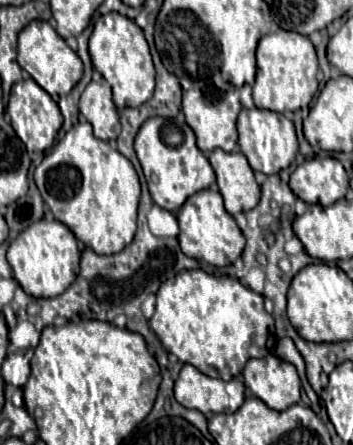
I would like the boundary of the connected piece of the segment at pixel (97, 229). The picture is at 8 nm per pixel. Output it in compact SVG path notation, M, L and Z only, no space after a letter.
M89 122L75 124L63 140L59 140L53 150L43 158L43 162L35 168L35 184L45 200L45 204L51 208L53 216L69 226L69 230L75 234L79 242L83 242L93 252L105 256L105 254L117 254L129 242L135 238L137 232L137 206L141 198L139 178L133 168L133 164L119 154L115 148L111 148L107 142L93 136L93 128Z

